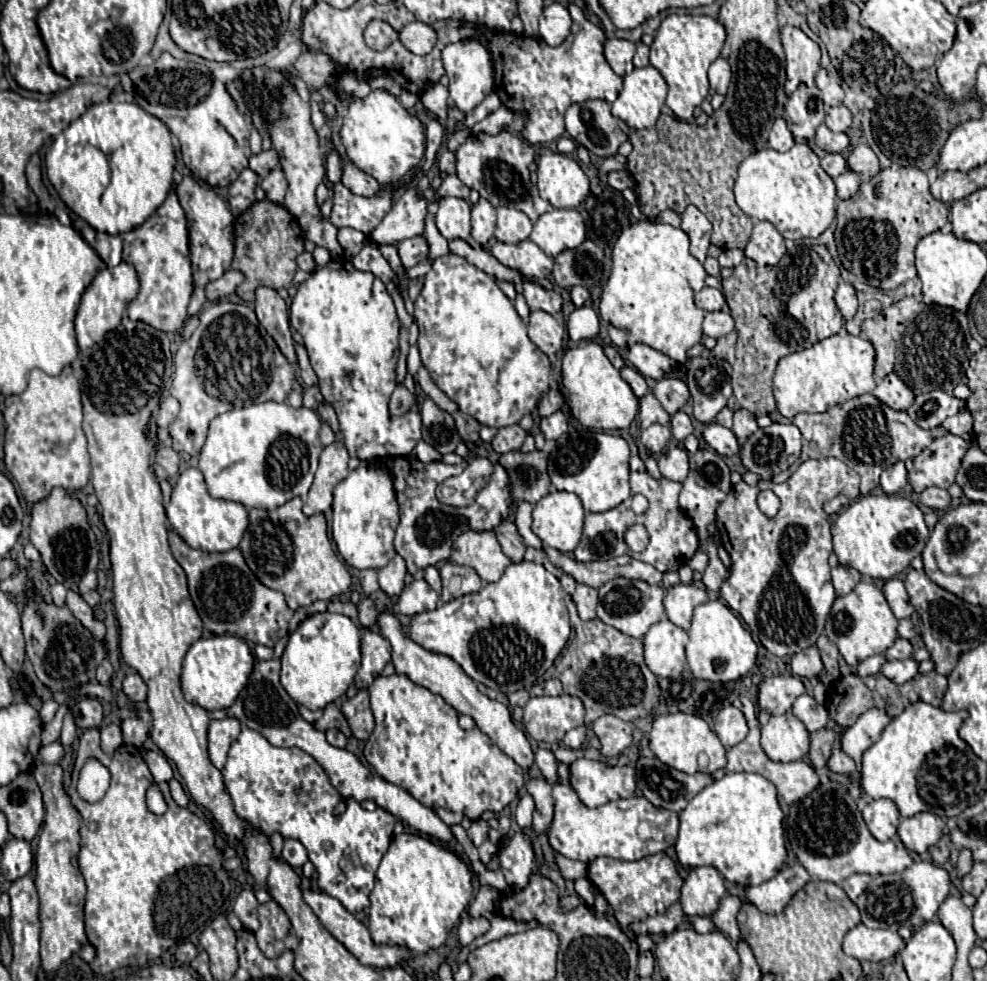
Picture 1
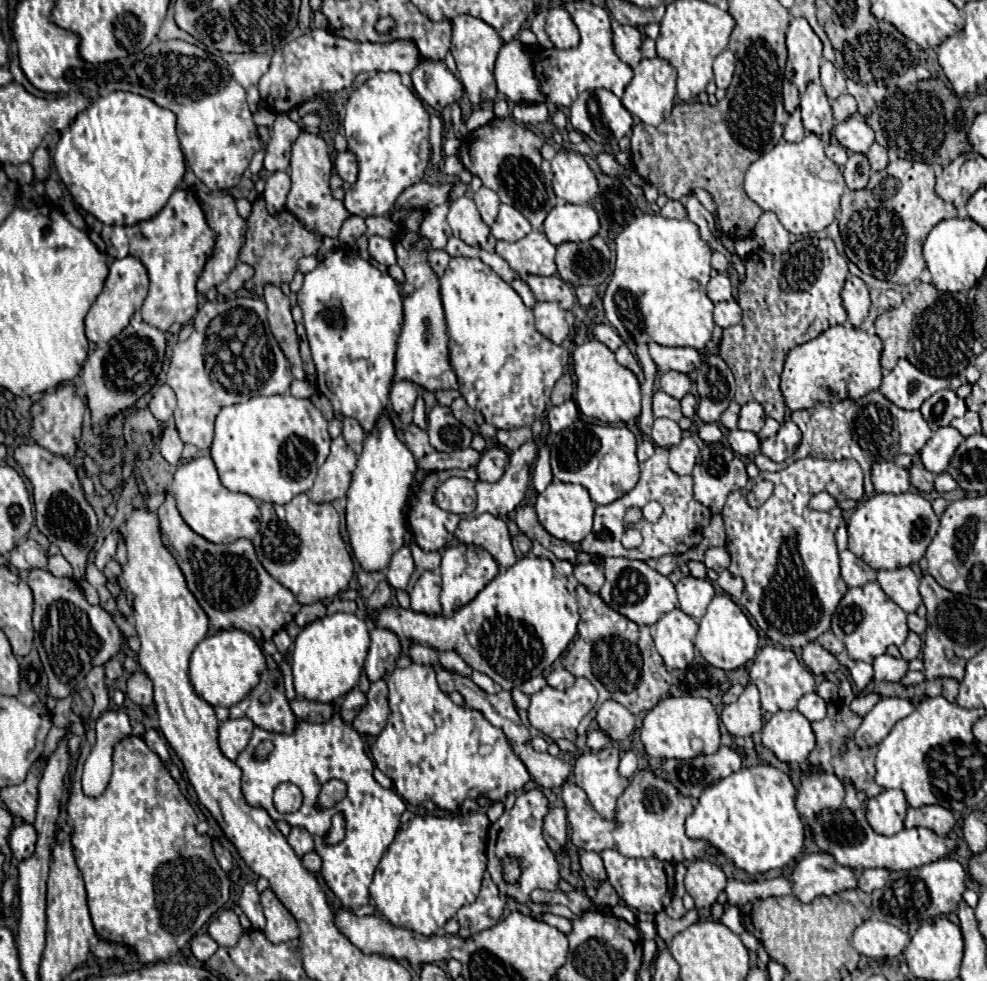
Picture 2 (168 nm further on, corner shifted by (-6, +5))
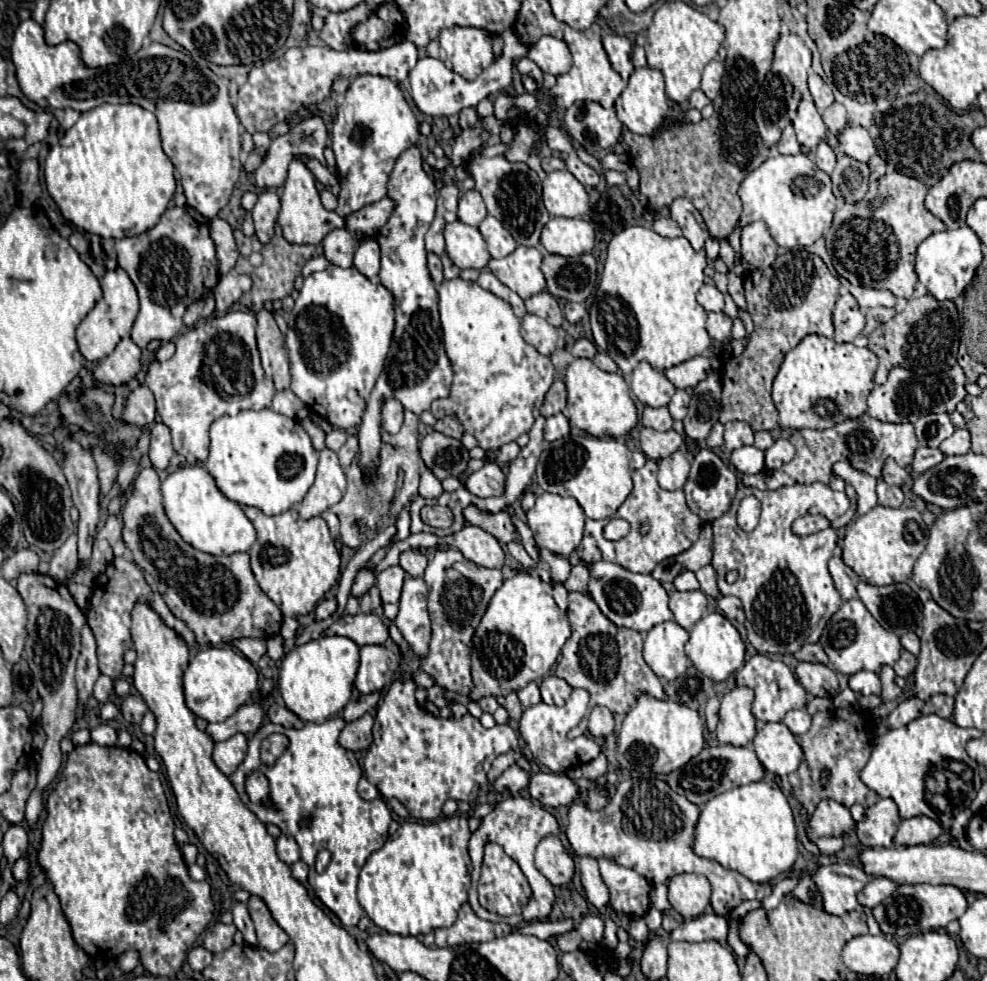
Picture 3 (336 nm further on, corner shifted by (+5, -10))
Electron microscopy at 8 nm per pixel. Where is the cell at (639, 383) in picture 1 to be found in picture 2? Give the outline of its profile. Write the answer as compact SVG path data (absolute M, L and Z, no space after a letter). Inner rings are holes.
M620 346L616 352L616 360L622 364L622 366L626 366L626 368L630 368L640 380L642 380L642 368L640 368L640 364L638 364L638 360L636 360L636 356L628 350L628 346Z

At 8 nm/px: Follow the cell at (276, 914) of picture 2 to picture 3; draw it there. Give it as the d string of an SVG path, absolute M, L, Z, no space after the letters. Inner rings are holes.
M251 895L251 899L247 901L247 909L249 909L249 915L251 915L253 923L255 923L259 947L265 949L265 951L271 951L271 953L279 951L279 949L289 941L289 937L287 937L287 933L275 923L275 919L271 917L267 905L265 905L259 897Z

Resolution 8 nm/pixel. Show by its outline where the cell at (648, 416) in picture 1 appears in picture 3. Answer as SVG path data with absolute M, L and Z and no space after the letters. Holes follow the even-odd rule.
M645 407L641 413L641 425L655 431L669 431L673 427L673 419L667 407Z

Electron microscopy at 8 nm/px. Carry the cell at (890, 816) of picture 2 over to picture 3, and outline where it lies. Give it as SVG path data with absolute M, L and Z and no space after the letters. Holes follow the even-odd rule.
M879 799L857 823L857 839L865 847L891 847L901 817L893 799Z

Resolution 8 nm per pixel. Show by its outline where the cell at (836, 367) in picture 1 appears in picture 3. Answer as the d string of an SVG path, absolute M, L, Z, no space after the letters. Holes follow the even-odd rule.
M807 335L785 355L773 381L773 401L779 411L779 425L785 429L829 429L845 419L867 411L867 397L873 389L877 355L867 347L837 343L821 335Z

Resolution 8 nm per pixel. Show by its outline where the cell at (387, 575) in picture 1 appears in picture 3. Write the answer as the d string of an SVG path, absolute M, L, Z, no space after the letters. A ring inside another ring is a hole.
M399 565L387 567L385 571L381 571L377 575L377 587L381 591L383 603L397 603L399 601L401 589L403 589L403 579L405 579L405 571Z

